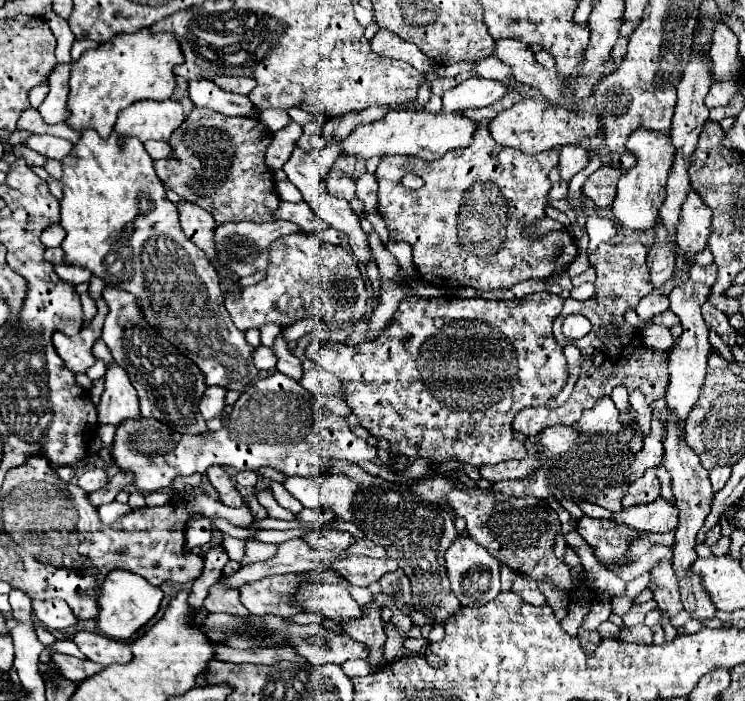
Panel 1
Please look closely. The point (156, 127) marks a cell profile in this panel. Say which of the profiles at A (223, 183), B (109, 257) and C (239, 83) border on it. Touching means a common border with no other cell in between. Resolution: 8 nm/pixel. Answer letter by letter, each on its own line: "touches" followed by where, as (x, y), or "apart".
A: touches (177, 128)
B: touches (128, 136)
C: apart

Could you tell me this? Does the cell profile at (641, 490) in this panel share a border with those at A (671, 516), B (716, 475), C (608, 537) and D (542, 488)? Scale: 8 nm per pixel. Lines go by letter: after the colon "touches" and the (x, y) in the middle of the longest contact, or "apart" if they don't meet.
A: touches (642, 502)
B: apart
C: apart
D: touches (624, 495)

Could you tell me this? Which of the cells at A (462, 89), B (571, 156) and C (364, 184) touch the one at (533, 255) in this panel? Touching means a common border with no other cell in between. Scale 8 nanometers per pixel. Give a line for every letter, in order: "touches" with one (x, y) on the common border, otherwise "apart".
A: touches (491, 104)
B: touches (558, 157)
C: touches (377, 191)

